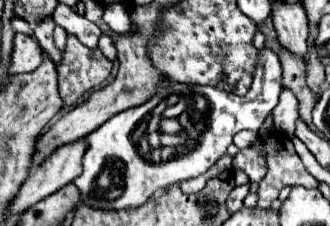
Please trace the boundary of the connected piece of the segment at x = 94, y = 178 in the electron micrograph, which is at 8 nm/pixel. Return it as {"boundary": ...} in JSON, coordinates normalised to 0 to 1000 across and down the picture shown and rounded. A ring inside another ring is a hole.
{"boundary":[[[809,212],[785,230],[785,283],[773,310],[767,381],[742,425],[688,416],[676,398],[652,398],[639,381],[585,381],[585,372],[536,372],[518,363],[494,389],[494,434],[470,416],[452,451],[391,478],[336,531],[324,531],[306,566],[264,602],[270,655],[252,690],[252,761],[221,796],[221,814],[245,850],[245,903],[300,920],[300,929],[385,929],[433,912],[458,858],[482,832],[506,832],[542,814],[555,796],[591,788],[633,752],[670,690],[682,690],[706,602],[724,575],[785,575],[797,531],[839,469],[852,416],[852,283],[845,248]],[[512,425],[536,425],[567,460],[573,540],[585,549],[585,646],[536,646],[536,681],[488,726],[439,708],[415,664],[415,575],[445,531],[445,513],[476,478],[482,451]]]}

